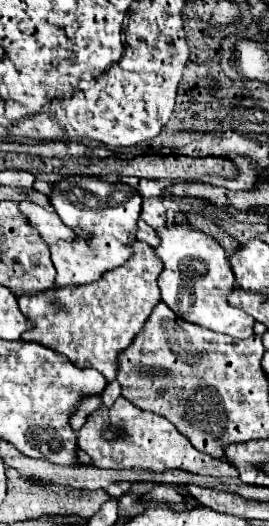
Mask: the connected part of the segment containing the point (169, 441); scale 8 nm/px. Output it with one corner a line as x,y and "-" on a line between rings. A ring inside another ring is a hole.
118,397
114,407
110,409
102,407
100,411
94,411
88,417
86,425
78,431
78,447
84,449
92,457
94,465
102,469
146,469
146,471
182,469
182,471
190,471
198,475
210,475
210,477
238,477
238,471
232,463
212,459
206,453
200,453
164,417
156,413
140,411
124,397
-
106,425
120,427
122,435
118,435
114,441
106,441
100,435

